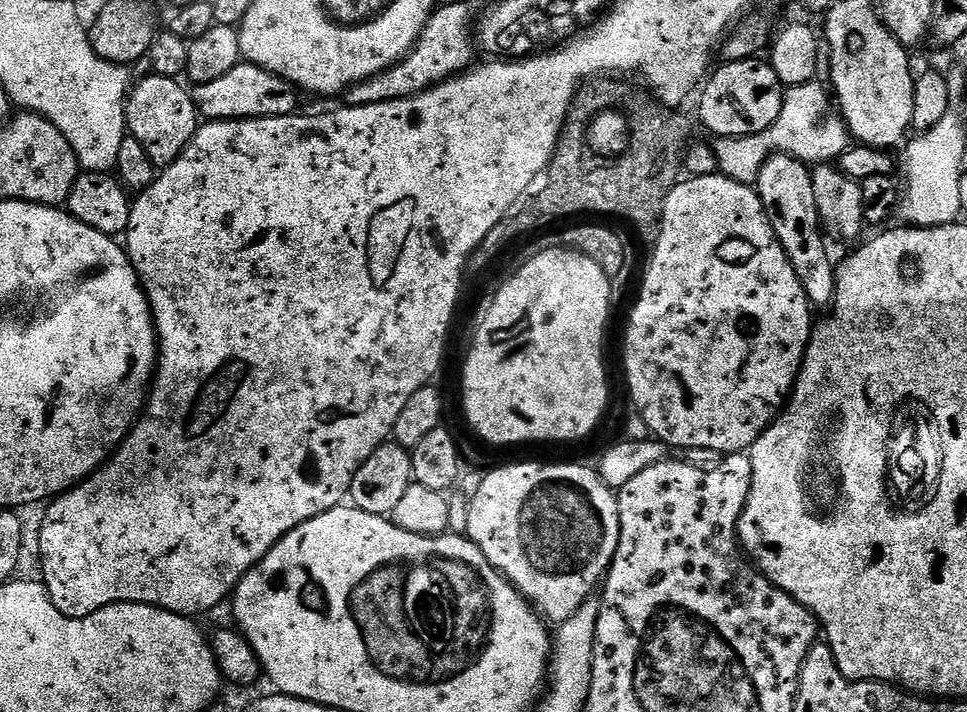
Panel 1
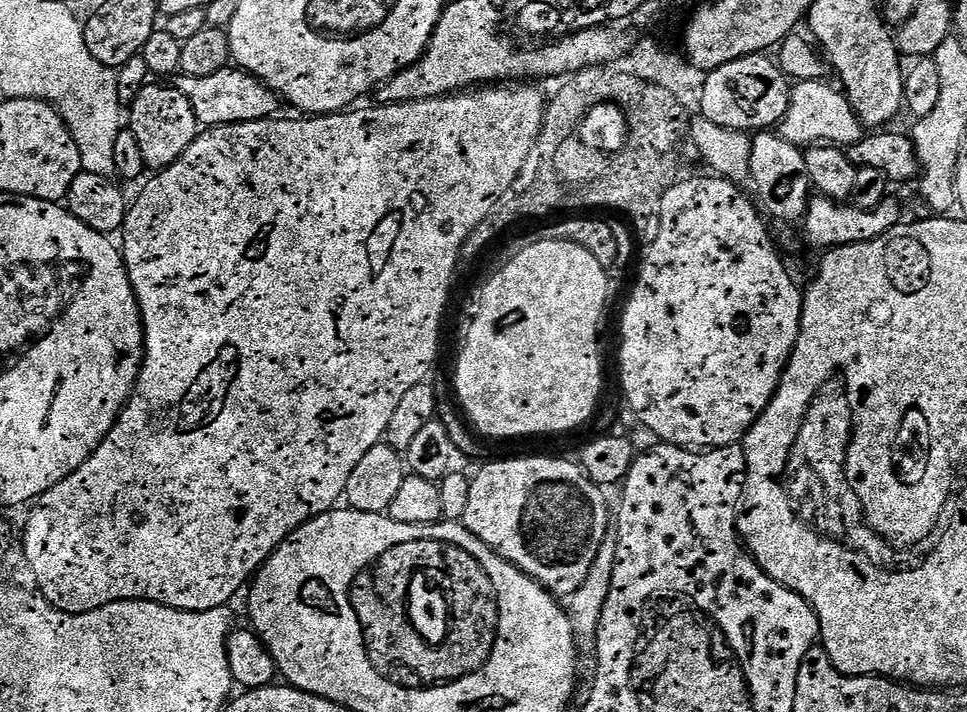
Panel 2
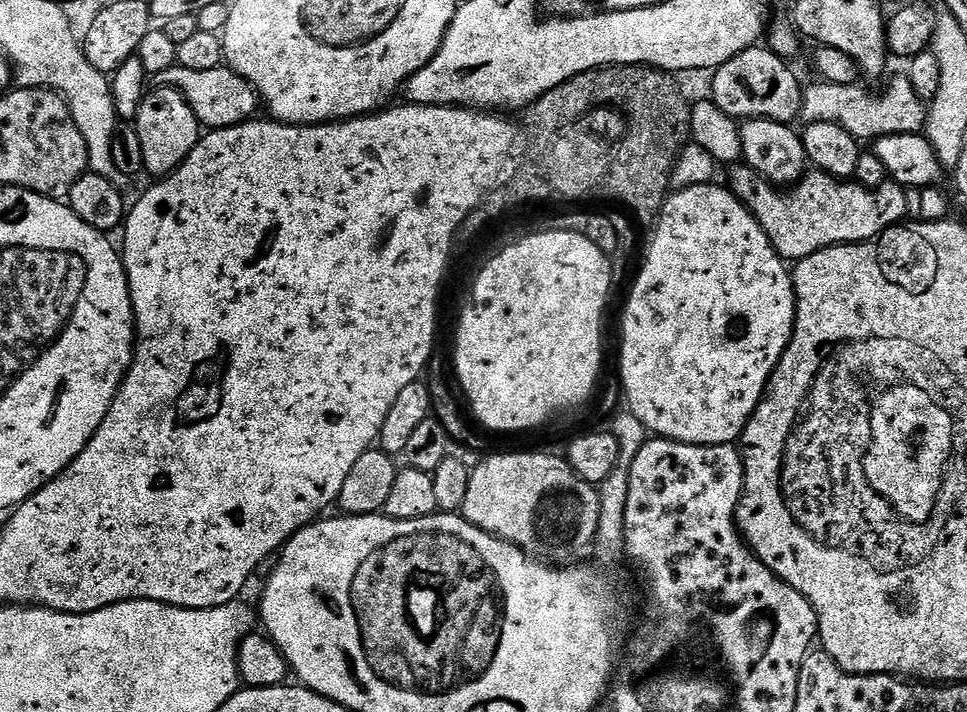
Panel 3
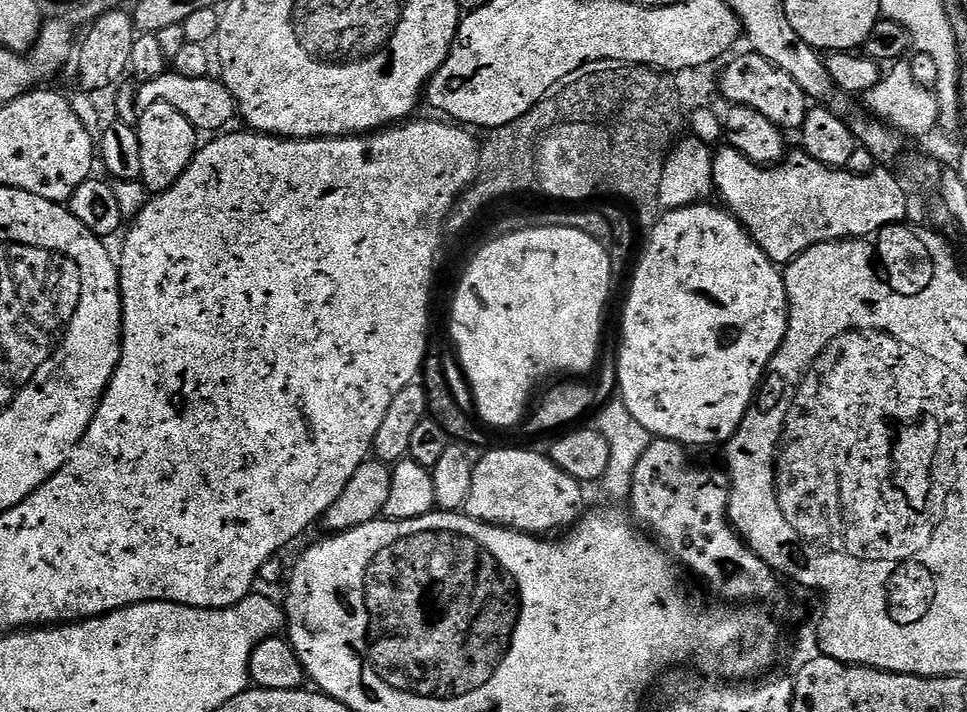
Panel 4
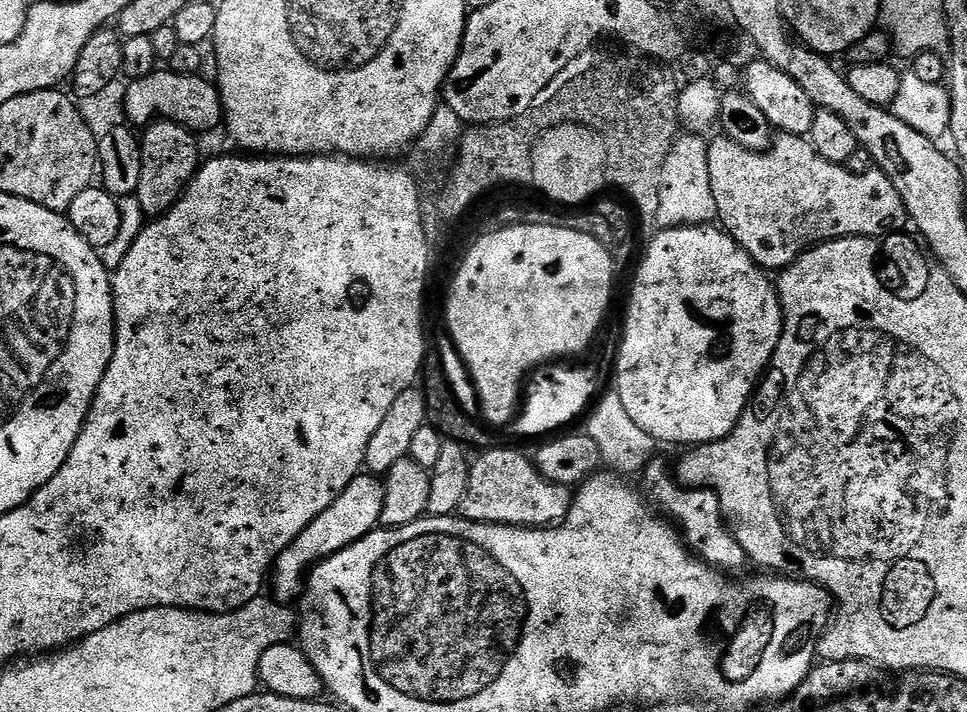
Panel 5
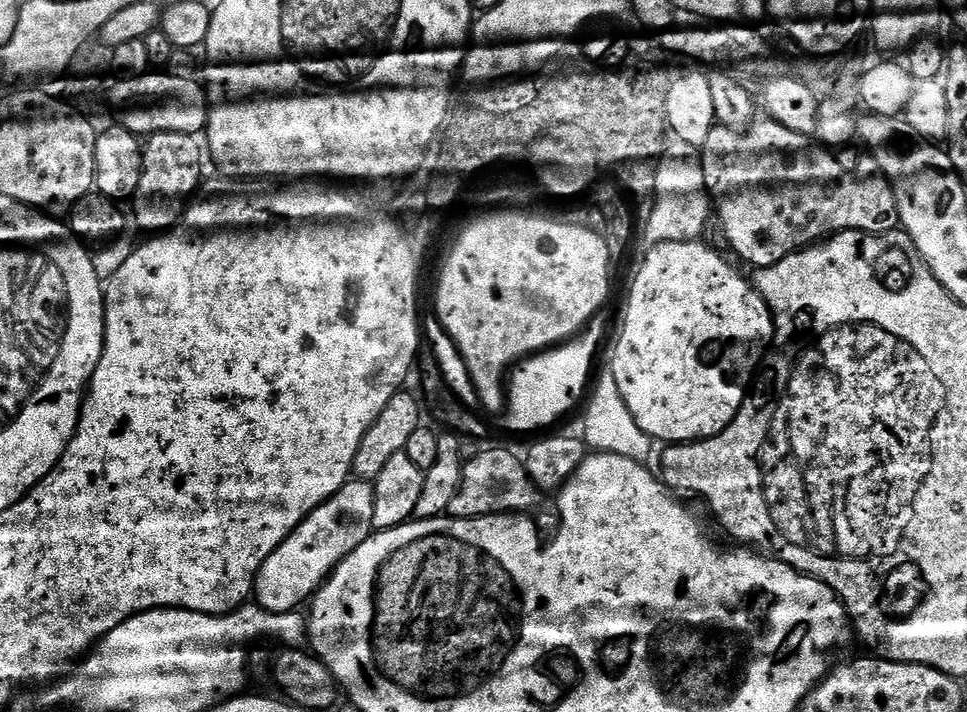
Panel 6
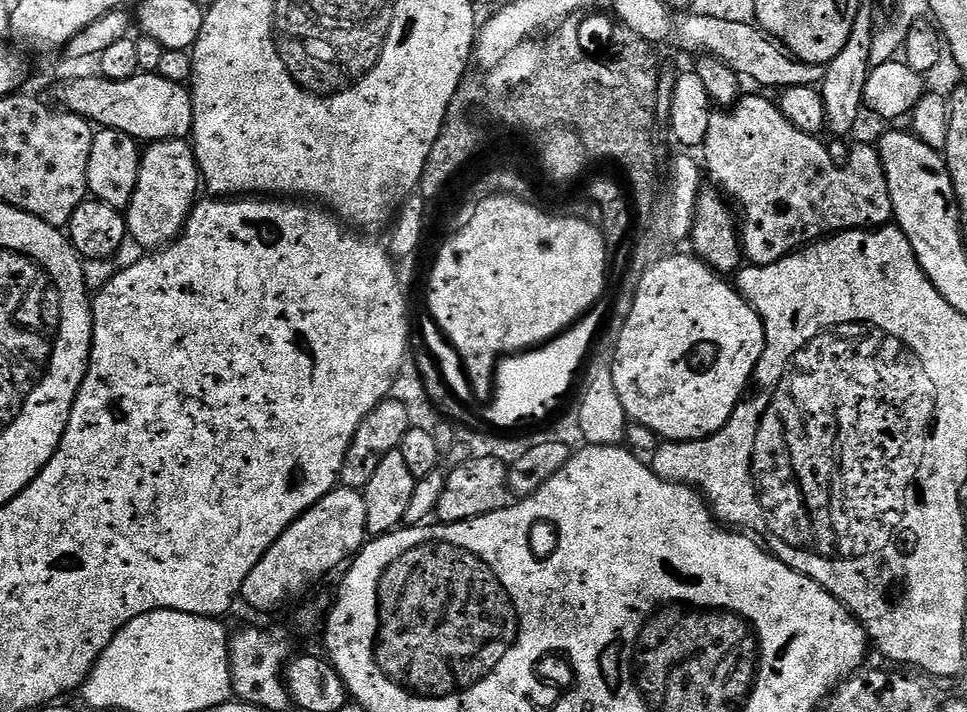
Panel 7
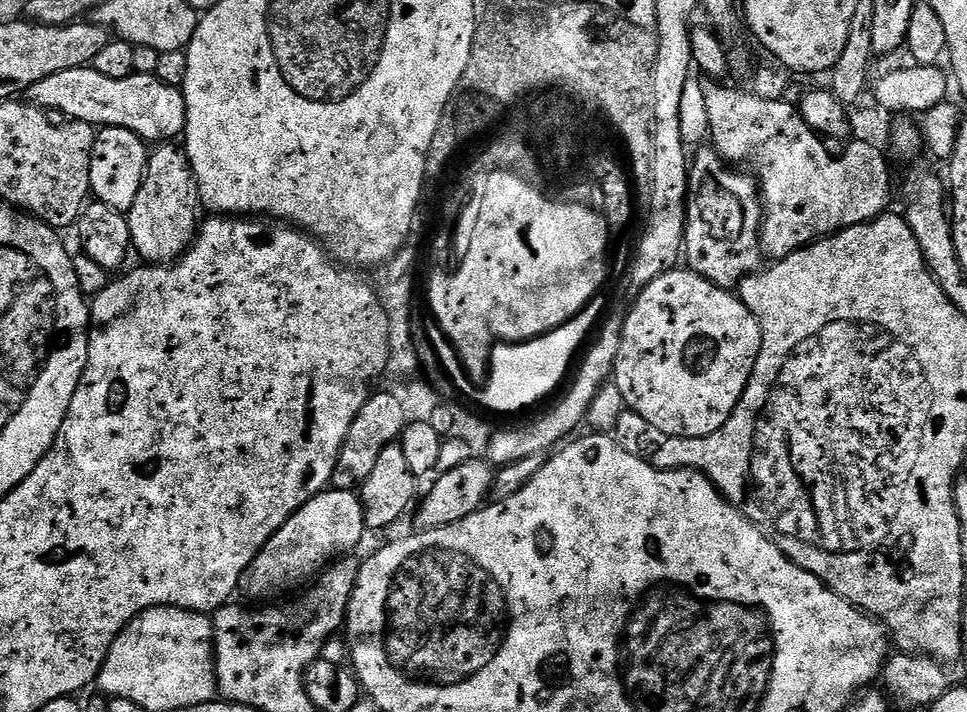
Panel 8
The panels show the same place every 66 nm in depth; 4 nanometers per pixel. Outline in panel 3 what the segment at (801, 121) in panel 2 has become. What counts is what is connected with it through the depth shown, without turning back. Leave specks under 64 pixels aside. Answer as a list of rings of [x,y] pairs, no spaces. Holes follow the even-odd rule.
[[[900,74],[892,80],[892,85],[880,97],[867,96],[860,88],[843,88],[840,82],[819,82],[803,89],[802,120],[805,125],[834,124],[844,129],[857,141],[875,141],[882,136],[894,134],[923,133],[926,106],[914,94],[907,75]]]

